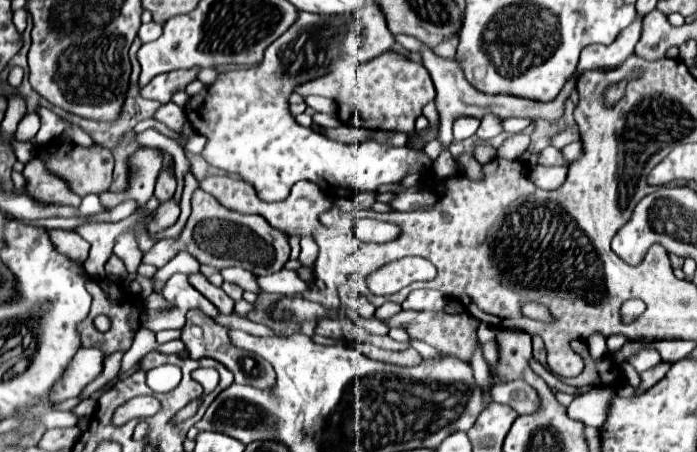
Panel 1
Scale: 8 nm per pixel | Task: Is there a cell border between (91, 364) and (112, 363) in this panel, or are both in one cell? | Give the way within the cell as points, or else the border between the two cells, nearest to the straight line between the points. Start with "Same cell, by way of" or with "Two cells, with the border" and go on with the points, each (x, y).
Two cells, with the border (79, 396), (81, 394), (81, 391), (83, 391), (83, 389), (88, 384), (90, 384), (90, 382), (93, 382), (102, 373), (105, 357)

